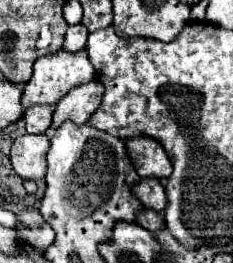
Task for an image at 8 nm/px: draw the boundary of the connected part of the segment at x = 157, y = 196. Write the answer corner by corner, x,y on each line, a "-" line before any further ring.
139,179
133,187
131,193
149,209
155,211
163,211
167,205
167,197
165,197
165,189
161,187
161,183
157,179

